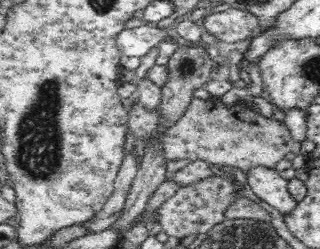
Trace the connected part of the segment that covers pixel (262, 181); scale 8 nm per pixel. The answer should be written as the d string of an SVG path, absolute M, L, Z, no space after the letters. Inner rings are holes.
M254 166L247 171L246 177L249 187L258 198L283 215L290 213L298 205L287 189L288 180L282 178L276 169Z

